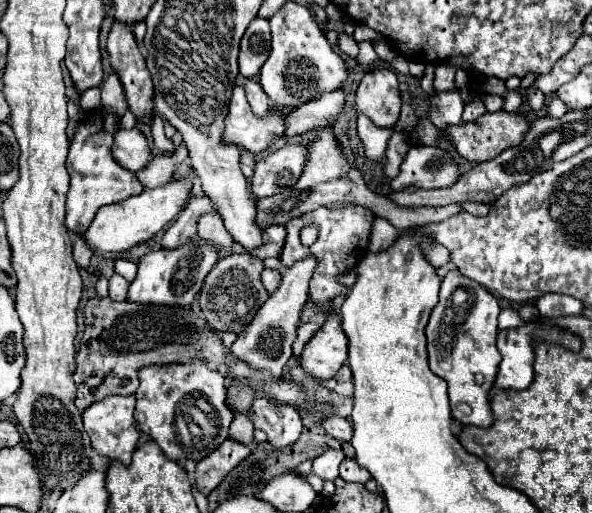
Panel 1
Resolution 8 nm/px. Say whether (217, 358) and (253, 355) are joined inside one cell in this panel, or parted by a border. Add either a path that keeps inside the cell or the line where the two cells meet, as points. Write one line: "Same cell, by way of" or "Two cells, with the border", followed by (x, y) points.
Two cells, with the border (229, 350), (237, 360), (244, 361), (245, 364), (248, 364), (252, 369), (256, 369), (256, 371), (270, 372), (272, 377), (276, 378), (285, 376)

